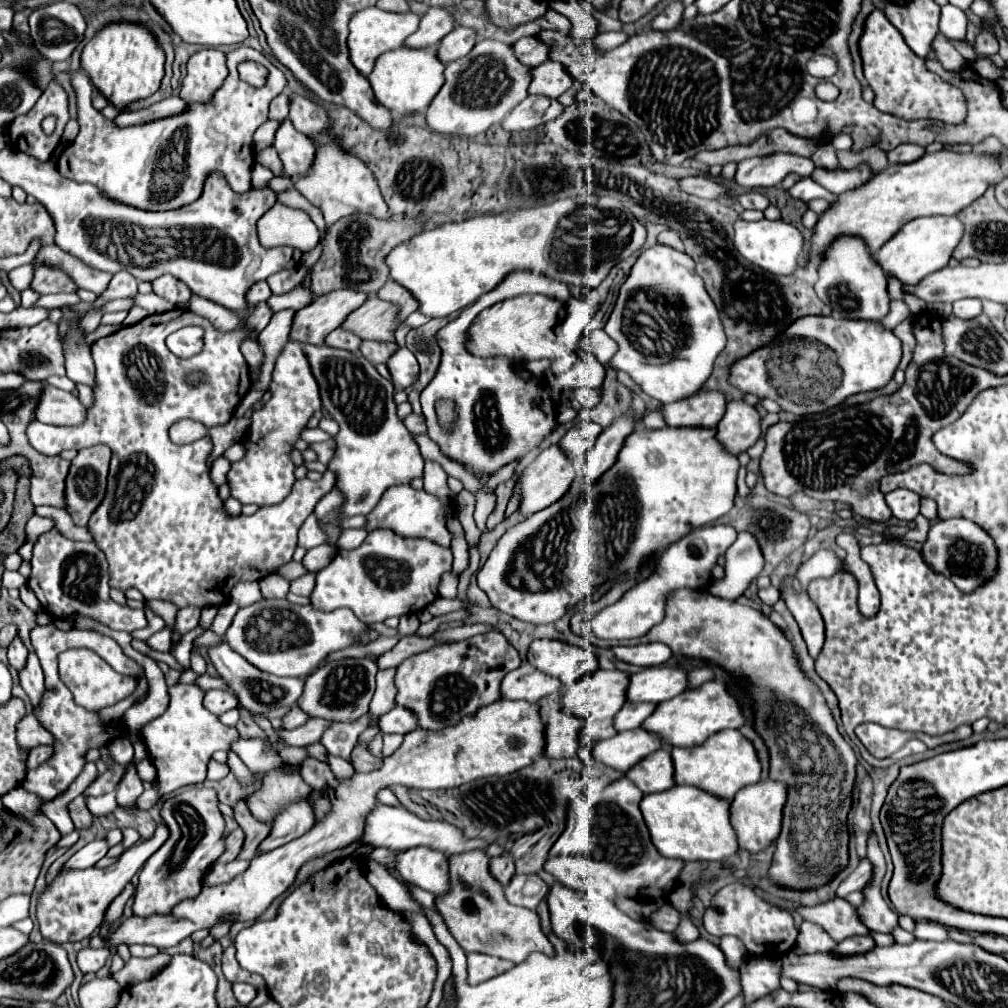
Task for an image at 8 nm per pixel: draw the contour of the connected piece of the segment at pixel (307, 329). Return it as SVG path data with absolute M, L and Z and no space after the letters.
M335 290L315 298L311 304L295 312L291 340L323 344L325 336L339 328L341 322L363 304L363 300L367 300L367 294L357 290Z

